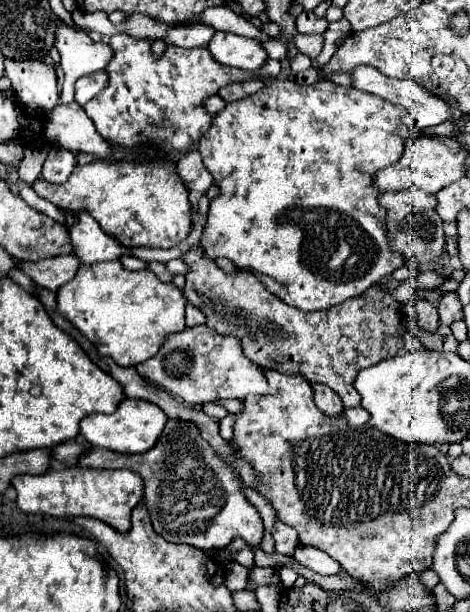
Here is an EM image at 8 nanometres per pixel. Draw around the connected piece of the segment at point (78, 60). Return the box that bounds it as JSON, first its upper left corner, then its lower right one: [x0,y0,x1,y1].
[55,21,113,105]

